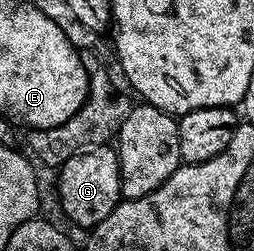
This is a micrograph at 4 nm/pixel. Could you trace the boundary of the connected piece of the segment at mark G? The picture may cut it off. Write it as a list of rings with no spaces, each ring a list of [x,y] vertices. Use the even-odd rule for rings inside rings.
[[[96,145],[84,149],[58,167],[59,206],[63,214],[75,226],[90,228],[101,224],[109,212],[121,201],[121,176],[119,156],[110,145]],[[111,148],[111,150],[110,150]]]

